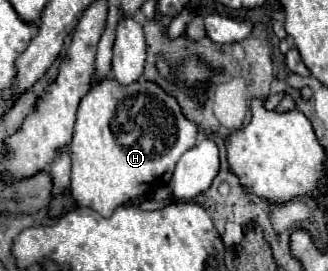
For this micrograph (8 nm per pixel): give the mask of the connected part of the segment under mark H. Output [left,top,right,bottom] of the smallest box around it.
[69,79,197,217]

